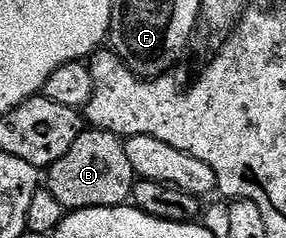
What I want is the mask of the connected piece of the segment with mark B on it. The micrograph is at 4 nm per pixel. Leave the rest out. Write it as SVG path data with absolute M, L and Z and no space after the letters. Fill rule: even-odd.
M83 130L75 138L71 150L50 164L47 187L66 210L79 208L119 208L133 195L135 173L123 154L122 137L110 132Z

